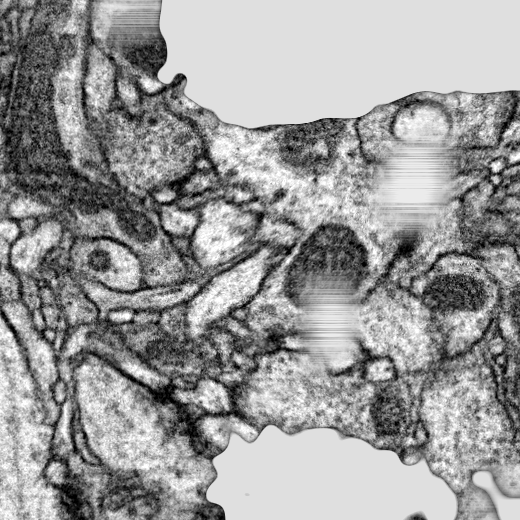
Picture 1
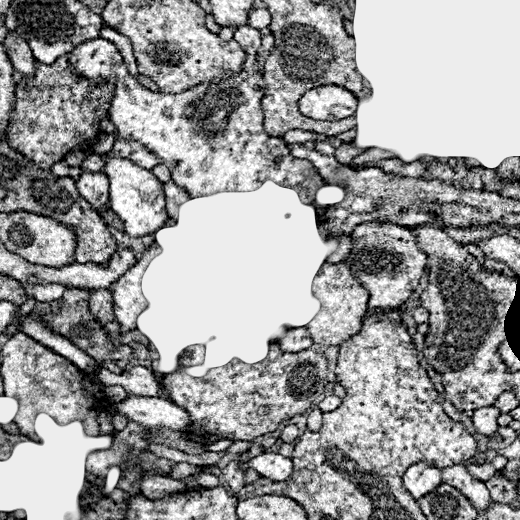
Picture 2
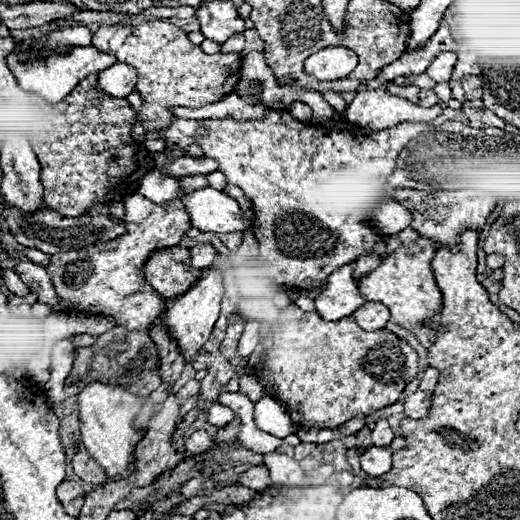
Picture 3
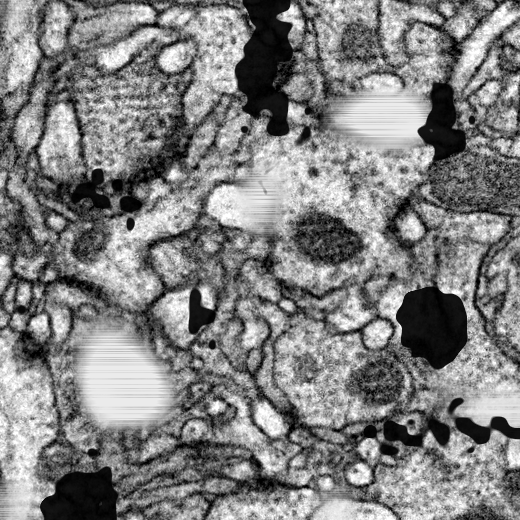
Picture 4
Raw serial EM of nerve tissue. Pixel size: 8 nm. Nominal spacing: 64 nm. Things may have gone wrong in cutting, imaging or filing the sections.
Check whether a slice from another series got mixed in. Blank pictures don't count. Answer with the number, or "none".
none

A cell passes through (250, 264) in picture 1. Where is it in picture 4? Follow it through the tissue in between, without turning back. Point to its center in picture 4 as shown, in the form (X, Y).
(183, 313)

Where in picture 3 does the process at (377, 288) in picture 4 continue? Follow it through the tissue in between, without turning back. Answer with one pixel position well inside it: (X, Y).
(368, 262)

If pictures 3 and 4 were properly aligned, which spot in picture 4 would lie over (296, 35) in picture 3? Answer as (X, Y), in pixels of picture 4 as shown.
(351, 52)

